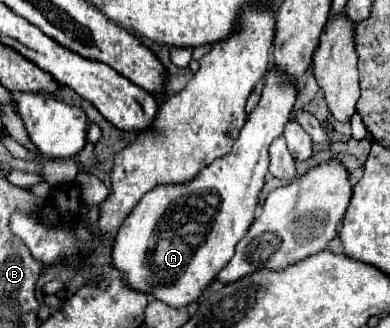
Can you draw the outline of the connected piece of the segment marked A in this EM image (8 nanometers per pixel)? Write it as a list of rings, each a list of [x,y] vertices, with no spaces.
[[[270,69],[258,107],[248,115],[246,125],[242,127],[232,151],[200,171],[200,175],[186,185],[168,185],[152,189],[140,199],[132,213],[124,219],[118,229],[114,247],[112,247],[112,265],[124,271],[124,283],[136,291],[152,293],[156,299],[182,307],[200,299],[204,289],[216,279],[220,269],[228,263],[228,257],[234,255],[236,243],[246,235],[248,227],[254,221],[258,207],[258,193],[262,191],[268,177],[268,147],[282,135],[284,125],[290,121],[292,107],[296,101],[296,85]]]

